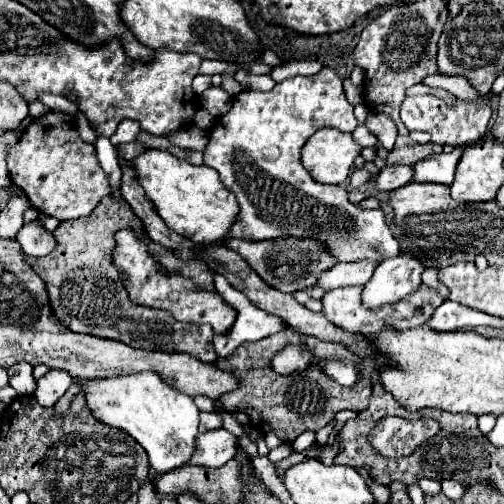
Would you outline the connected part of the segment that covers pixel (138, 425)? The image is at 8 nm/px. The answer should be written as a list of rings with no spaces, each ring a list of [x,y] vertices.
[[[156,372],[120,374],[94,380],[78,378],[76,382],[86,394],[88,408],[96,416],[96,420],[130,434],[146,450],[150,466],[158,474],[186,466],[188,458],[194,452],[194,438],[198,434],[200,412],[192,396],[176,392]]]

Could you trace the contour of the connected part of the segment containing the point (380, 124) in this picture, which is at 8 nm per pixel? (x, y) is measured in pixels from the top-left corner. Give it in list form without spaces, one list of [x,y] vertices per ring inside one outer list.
[[[370,112],[370,116],[366,118],[366,126],[376,136],[380,147],[392,150],[397,137],[397,129],[390,116],[380,114],[380,112]]]

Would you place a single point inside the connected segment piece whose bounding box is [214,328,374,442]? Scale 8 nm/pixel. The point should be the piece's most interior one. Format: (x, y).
(289, 405)

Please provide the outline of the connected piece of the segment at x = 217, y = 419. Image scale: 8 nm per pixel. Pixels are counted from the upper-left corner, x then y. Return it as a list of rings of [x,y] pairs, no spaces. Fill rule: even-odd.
[[[200,412],[200,432],[222,428],[222,416],[218,412]]]

